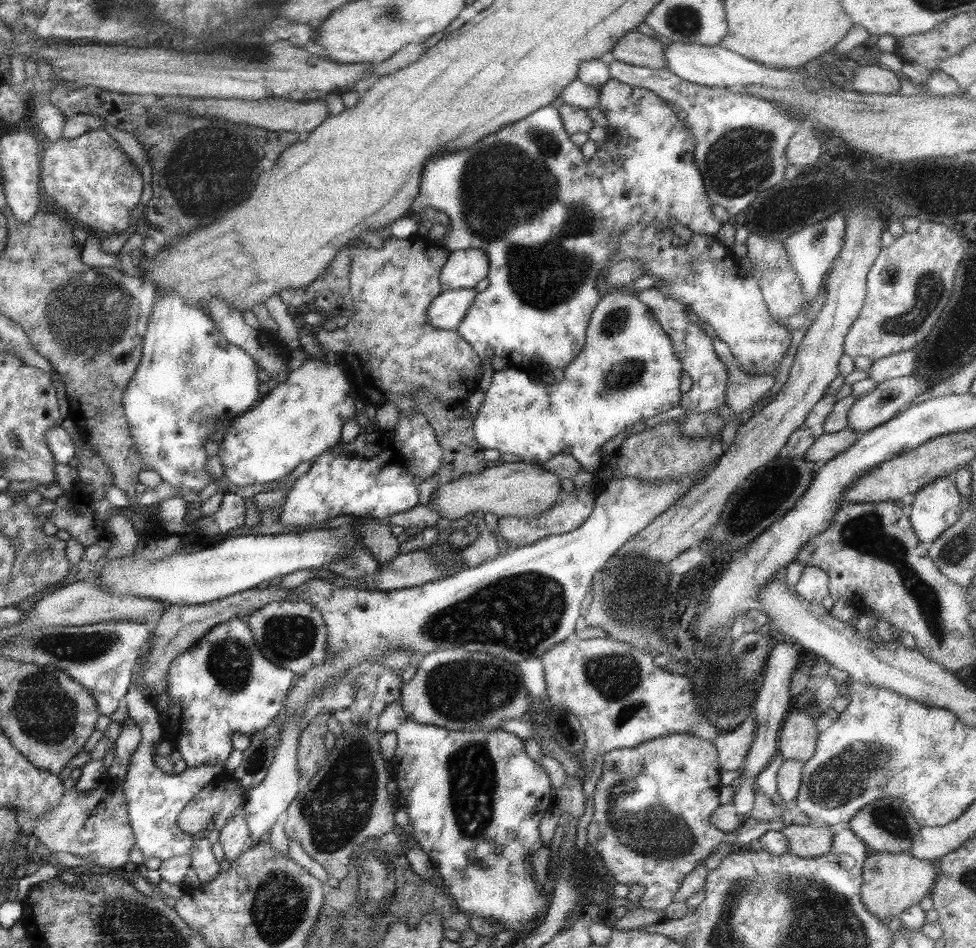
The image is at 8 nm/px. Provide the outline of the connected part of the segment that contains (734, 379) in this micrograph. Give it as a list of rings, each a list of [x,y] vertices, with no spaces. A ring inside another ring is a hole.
[[[714,338],[711,343],[717,358],[726,366],[724,404],[739,418],[742,412],[767,394],[773,386],[774,376],[760,376],[756,381],[755,378],[743,374],[741,366],[735,362],[724,342]]]

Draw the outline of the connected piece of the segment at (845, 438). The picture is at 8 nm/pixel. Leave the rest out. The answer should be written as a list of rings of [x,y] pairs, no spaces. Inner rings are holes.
[[[849,428],[839,429],[837,432],[824,432],[806,450],[804,460],[811,463],[827,463],[844,450],[847,450],[849,445],[854,444],[858,435]]]

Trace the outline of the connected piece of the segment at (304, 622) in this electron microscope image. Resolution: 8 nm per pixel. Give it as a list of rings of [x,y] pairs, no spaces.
[[[271,601],[254,610],[245,618],[255,647],[265,660],[291,672],[295,678],[303,678],[311,668],[323,664],[329,654],[326,628],[321,615],[303,601]]]

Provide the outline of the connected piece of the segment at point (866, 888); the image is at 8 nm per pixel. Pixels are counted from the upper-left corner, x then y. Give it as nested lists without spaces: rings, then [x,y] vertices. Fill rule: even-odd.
[[[908,851],[897,853],[873,852],[868,854],[862,864],[862,883],[858,892],[861,904],[869,914],[887,925],[894,916],[898,916],[901,911],[909,908],[909,906],[918,904],[919,900],[928,894],[935,880],[935,874],[937,874],[937,871],[934,862],[915,860]]]

